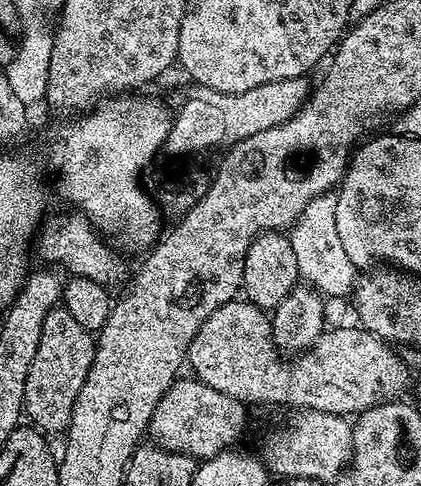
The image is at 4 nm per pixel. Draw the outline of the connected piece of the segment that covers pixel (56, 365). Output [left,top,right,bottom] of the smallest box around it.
[22,307,95,434]

